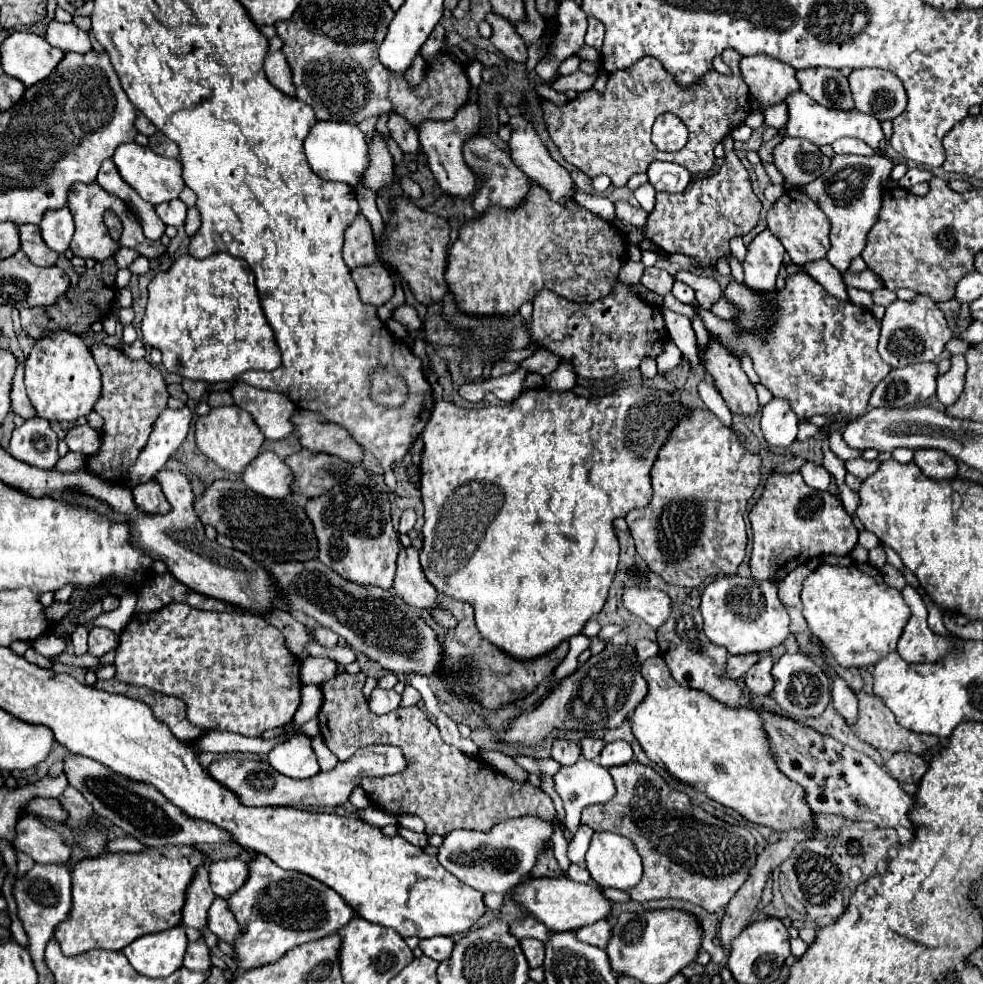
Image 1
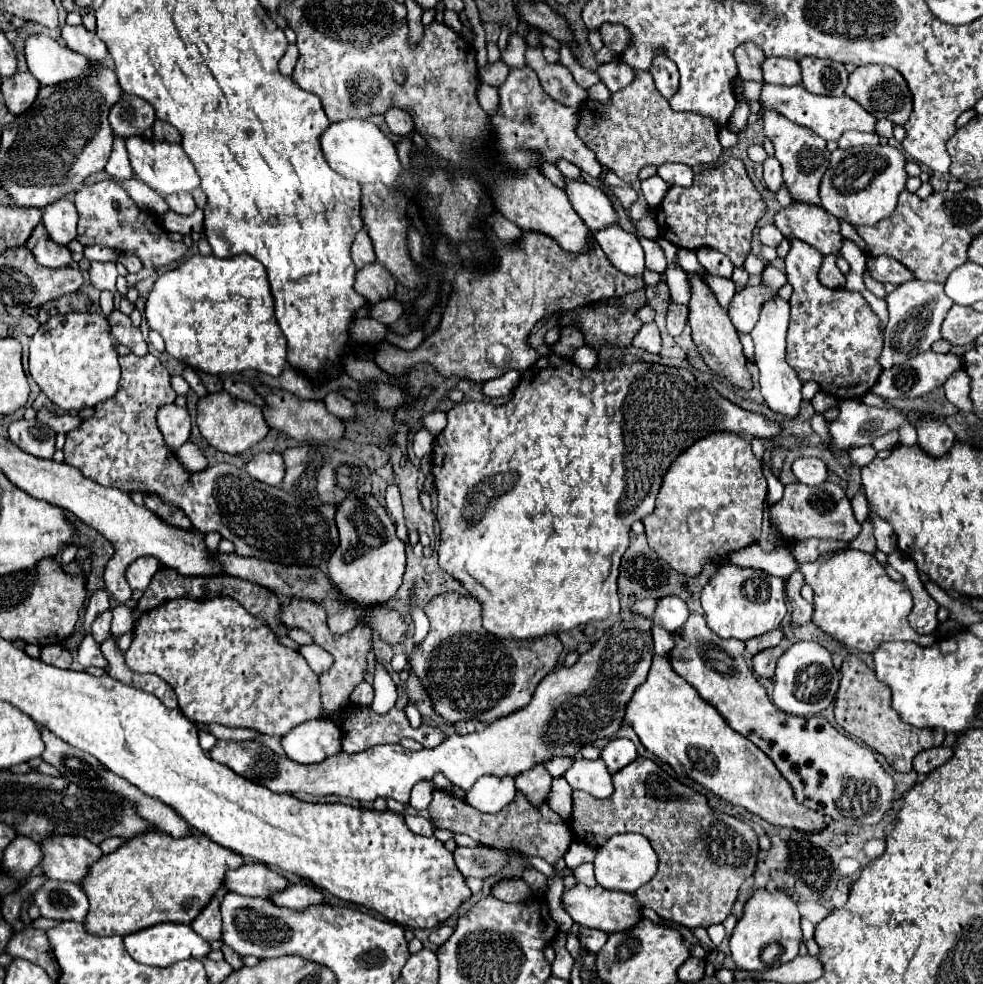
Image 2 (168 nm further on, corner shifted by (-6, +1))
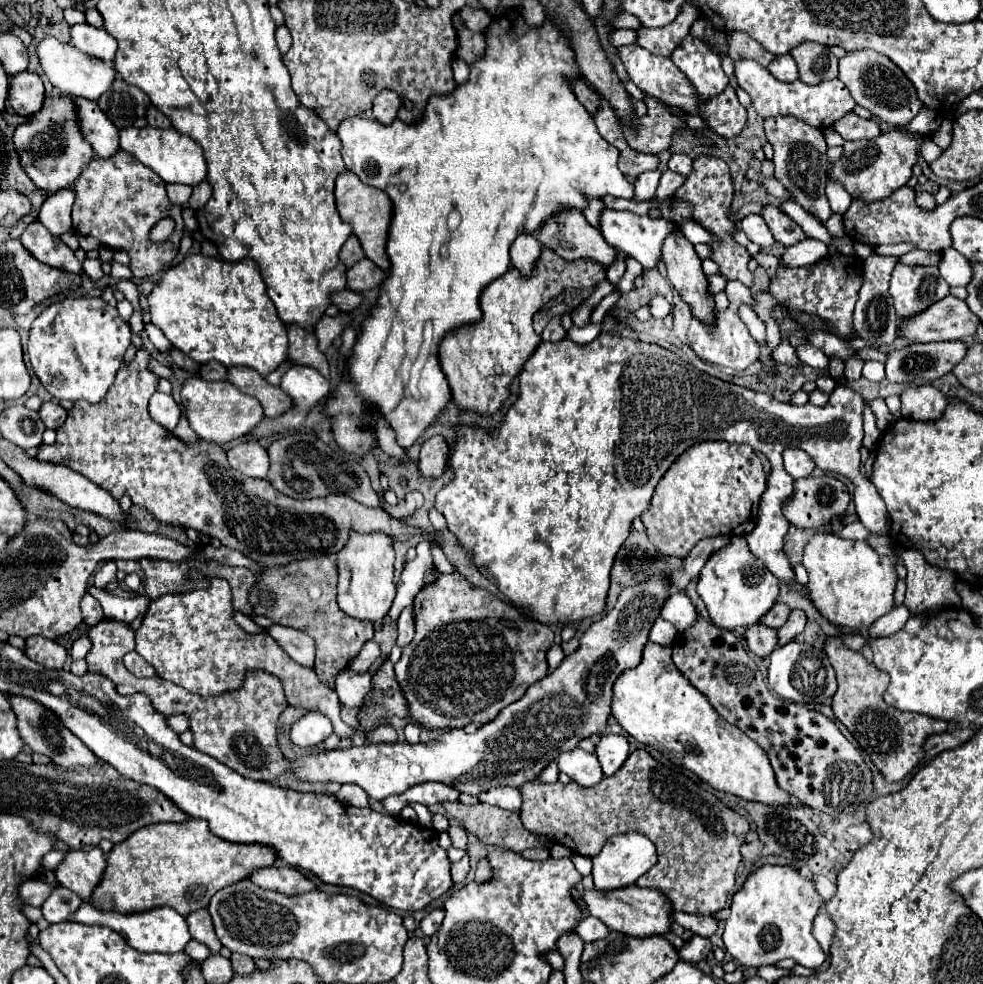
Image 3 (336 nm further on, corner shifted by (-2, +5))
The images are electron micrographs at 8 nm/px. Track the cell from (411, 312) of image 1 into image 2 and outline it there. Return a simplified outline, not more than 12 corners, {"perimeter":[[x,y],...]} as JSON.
{"perimeter":[[389,298],[375,304],[371,316],[385,326],[405,314],[403,302]]}

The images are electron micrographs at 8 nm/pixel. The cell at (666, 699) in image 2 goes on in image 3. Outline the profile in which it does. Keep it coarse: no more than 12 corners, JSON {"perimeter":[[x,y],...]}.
{"perimeter":[[645,644],[611,714],[715,790],[789,804],[765,750]]}

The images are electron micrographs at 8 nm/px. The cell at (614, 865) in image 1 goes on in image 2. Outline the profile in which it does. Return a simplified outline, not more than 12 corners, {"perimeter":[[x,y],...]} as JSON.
{"perimeter":[[615,834],[595,856],[597,884],[635,894],[657,872],[639,834]]}

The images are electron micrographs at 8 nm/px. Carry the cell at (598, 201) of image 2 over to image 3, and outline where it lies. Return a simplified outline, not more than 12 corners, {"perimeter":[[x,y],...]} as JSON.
{"perimeter":[[605,208],[601,234],[645,270],[661,262],[671,220]]}

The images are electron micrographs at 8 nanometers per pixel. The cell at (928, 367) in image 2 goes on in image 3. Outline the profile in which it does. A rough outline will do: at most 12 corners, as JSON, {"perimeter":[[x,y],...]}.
{"perimeter":[[963,340],[889,352],[887,380],[929,384],[965,356]]}

